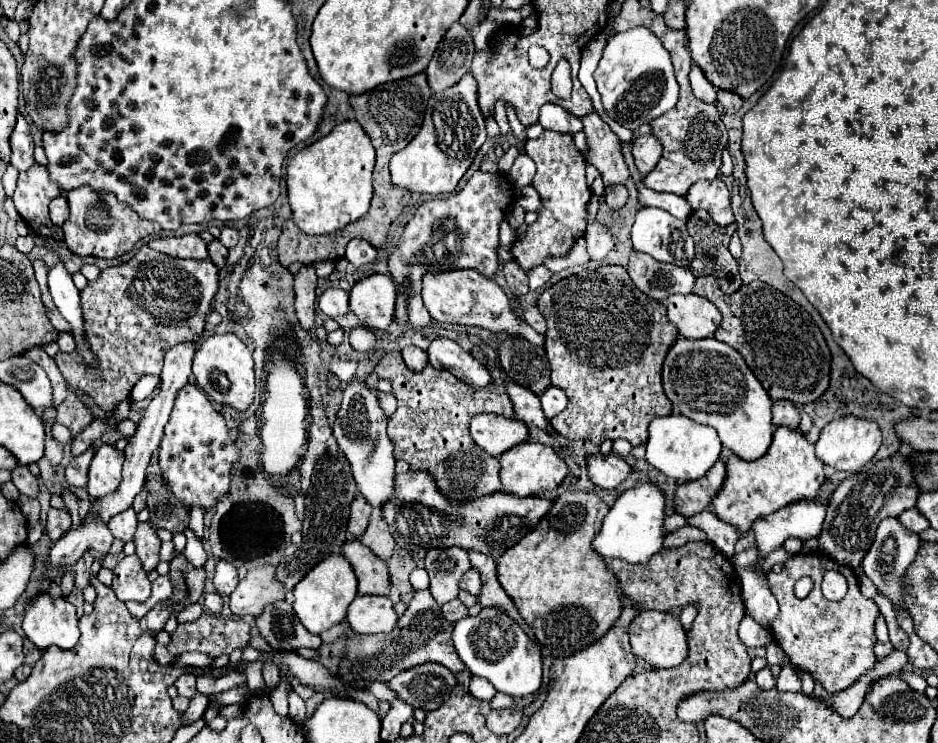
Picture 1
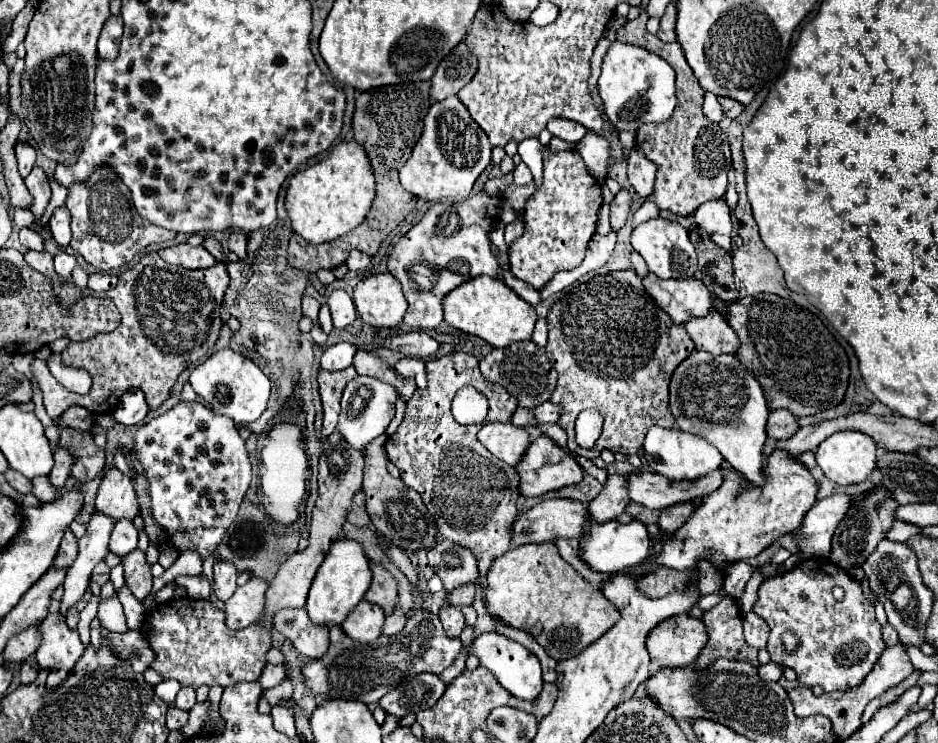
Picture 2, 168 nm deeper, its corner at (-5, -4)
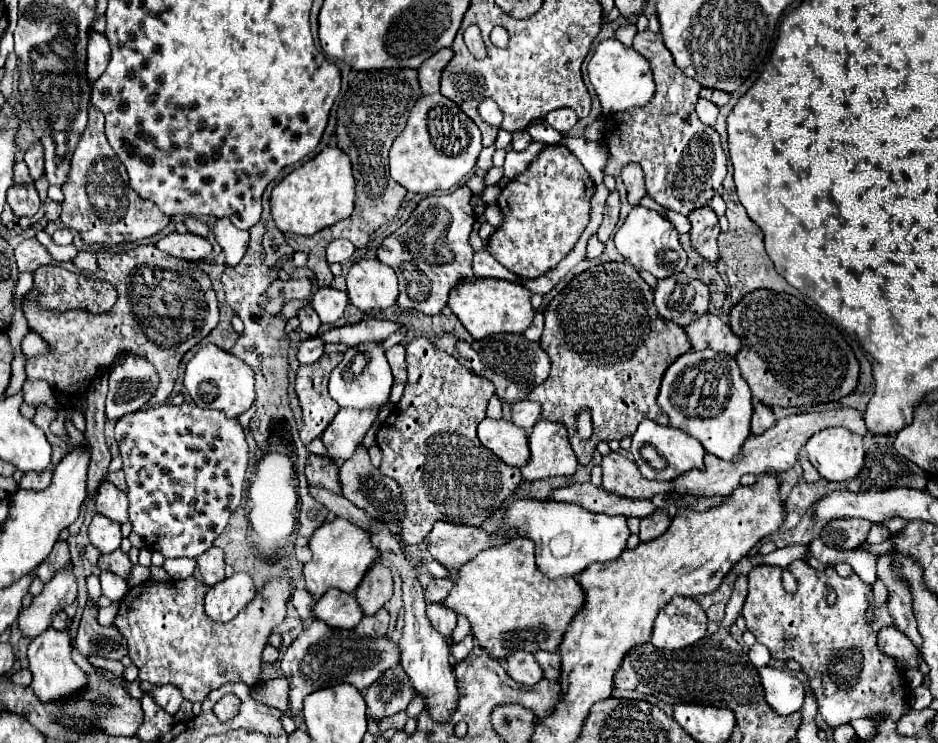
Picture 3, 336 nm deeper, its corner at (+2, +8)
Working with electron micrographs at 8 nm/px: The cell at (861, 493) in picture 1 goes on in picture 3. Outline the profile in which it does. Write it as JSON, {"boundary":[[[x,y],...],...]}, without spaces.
{"boundary":[[[834,519],[822,527],[820,539],[838,551],[856,549],[866,541],[870,527],[872,523],[866,519]]]}

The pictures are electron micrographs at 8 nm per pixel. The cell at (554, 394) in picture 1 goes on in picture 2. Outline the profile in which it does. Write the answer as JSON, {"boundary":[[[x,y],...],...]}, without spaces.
{"boundary":[[[551,401],[535,407],[533,413],[535,413],[535,417],[537,417],[539,423],[557,423],[559,417],[561,417],[559,405],[555,405],[555,403],[551,403]]]}

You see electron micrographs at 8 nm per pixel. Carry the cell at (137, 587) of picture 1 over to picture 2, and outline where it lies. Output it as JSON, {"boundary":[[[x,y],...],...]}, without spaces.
{"boundary":[[[123,585],[123,587],[117,591],[117,599],[121,601],[121,605],[123,605],[123,609],[125,609],[125,617],[127,617],[129,629],[139,631],[141,625],[143,625],[143,621],[145,621],[145,611],[143,611],[141,601],[131,593],[131,589],[127,589],[127,585]]]}

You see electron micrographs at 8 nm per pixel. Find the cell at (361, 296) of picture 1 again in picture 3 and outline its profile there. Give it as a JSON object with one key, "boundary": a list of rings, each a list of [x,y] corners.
{"boundary":[[[362,259],[354,263],[346,277],[348,299],[360,311],[386,309],[396,303],[398,279],[392,267],[378,259]]]}

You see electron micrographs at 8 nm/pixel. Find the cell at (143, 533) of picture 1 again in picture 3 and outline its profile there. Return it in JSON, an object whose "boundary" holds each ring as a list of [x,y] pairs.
{"boundary":[[[116,549],[114,553],[100,555],[100,559],[98,559],[98,567],[116,573],[116,575],[120,575],[122,579],[128,579],[130,569],[132,569],[132,563],[130,563],[130,559],[128,559],[128,555],[126,555],[124,551]]]}

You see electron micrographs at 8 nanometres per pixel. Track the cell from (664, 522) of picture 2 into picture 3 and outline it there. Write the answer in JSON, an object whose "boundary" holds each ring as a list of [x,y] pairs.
{"boundary":[[[656,511],[656,515],[644,517],[640,521],[640,533],[638,533],[640,543],[648,543],[648,541],[660,537],[662,533],[666,533],[668,525],[670,525],[670,519],[664,511]]]}

